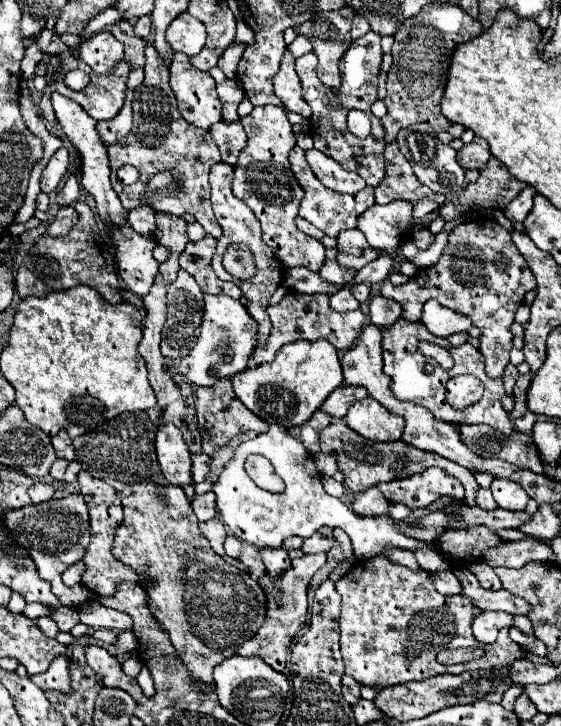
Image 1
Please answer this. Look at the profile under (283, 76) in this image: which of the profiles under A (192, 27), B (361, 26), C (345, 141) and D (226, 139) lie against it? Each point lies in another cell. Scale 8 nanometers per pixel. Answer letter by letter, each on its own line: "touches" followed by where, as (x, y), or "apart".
A: apart
B: apart
C: touches (302, 89)
D: apart

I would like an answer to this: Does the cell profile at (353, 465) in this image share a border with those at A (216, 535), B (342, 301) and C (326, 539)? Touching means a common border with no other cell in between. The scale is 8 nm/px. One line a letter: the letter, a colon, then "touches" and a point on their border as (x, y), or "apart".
A: apart
B: apart
C: apart

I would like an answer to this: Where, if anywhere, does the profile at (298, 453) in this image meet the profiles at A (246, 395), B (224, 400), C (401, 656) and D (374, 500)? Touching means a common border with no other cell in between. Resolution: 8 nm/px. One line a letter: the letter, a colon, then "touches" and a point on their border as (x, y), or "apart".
A: touches (279, 425)
B: touches (263, 432)
C: touches (371, 558)
D: touches (365, 515)

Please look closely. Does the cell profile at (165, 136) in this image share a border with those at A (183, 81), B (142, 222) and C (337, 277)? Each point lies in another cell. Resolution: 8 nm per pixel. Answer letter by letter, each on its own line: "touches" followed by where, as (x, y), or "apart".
A: touches (177, 106)
B: touches (147, 203)
C: apart

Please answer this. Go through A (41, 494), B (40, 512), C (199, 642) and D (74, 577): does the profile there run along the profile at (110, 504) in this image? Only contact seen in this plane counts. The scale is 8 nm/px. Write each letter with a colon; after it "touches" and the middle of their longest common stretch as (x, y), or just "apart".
A: apart
B: touches (89, 523)
C: touches (119, 524)
D: touches (84, 570)

